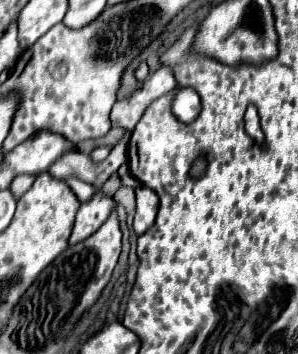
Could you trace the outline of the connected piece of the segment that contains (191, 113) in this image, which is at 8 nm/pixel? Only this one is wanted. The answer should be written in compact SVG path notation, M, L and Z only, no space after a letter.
M177 92L171 104L173 104L173 114L181 122L193 122L201 111L200 97L197 93Z

